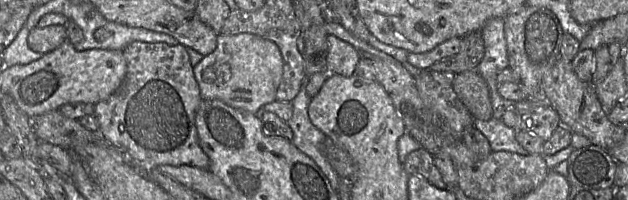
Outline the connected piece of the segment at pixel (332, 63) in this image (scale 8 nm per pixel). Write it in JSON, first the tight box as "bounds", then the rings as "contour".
{"bounds":[327,34,360,76],"contour":[[[331,34],[327,36],[327,44],[327,70],[329,74],[340,74],[343,76],[355,74],[360,60],[357,50],[348,42]]]}

